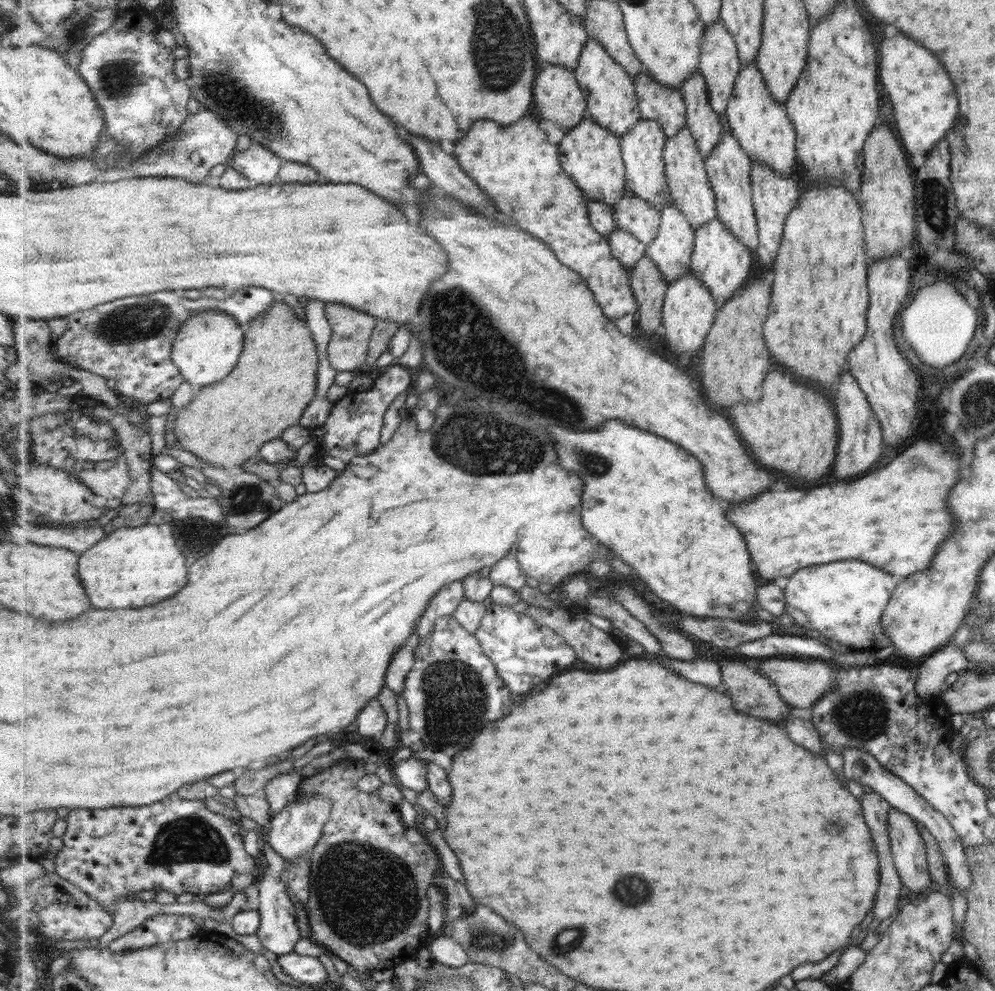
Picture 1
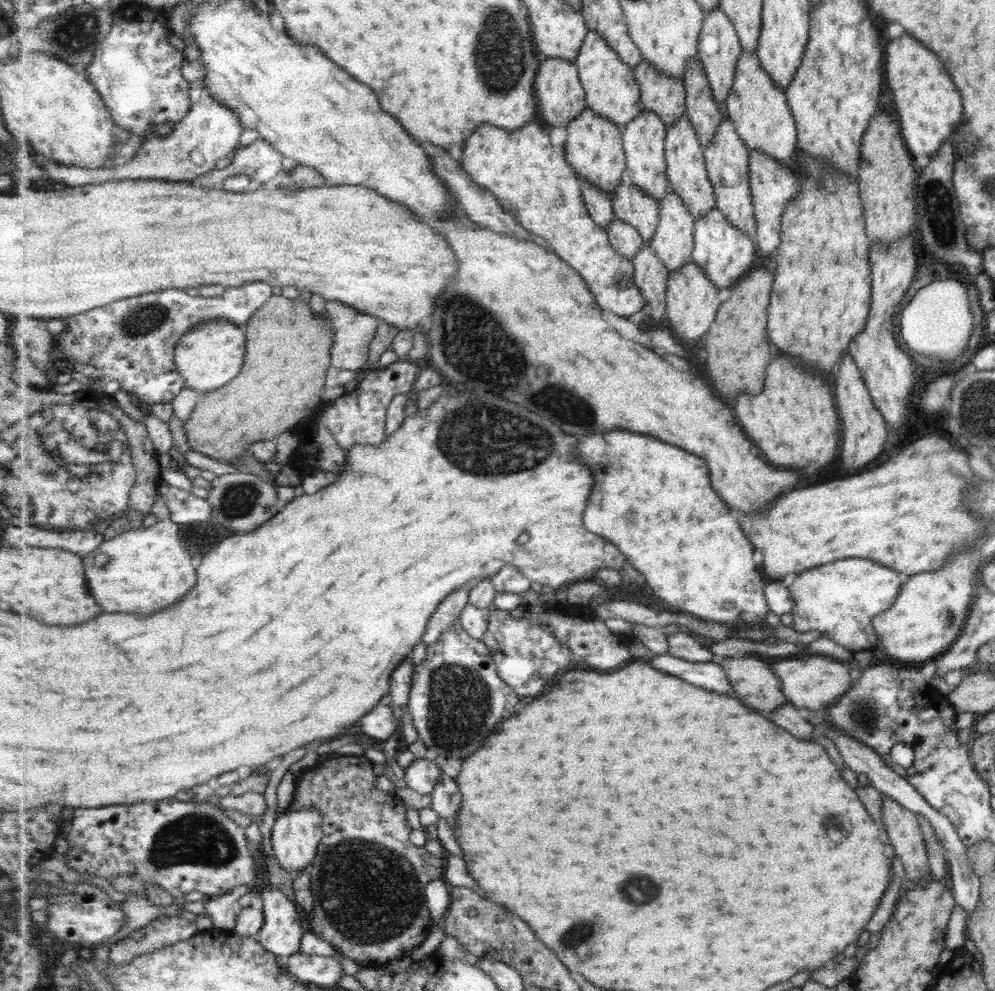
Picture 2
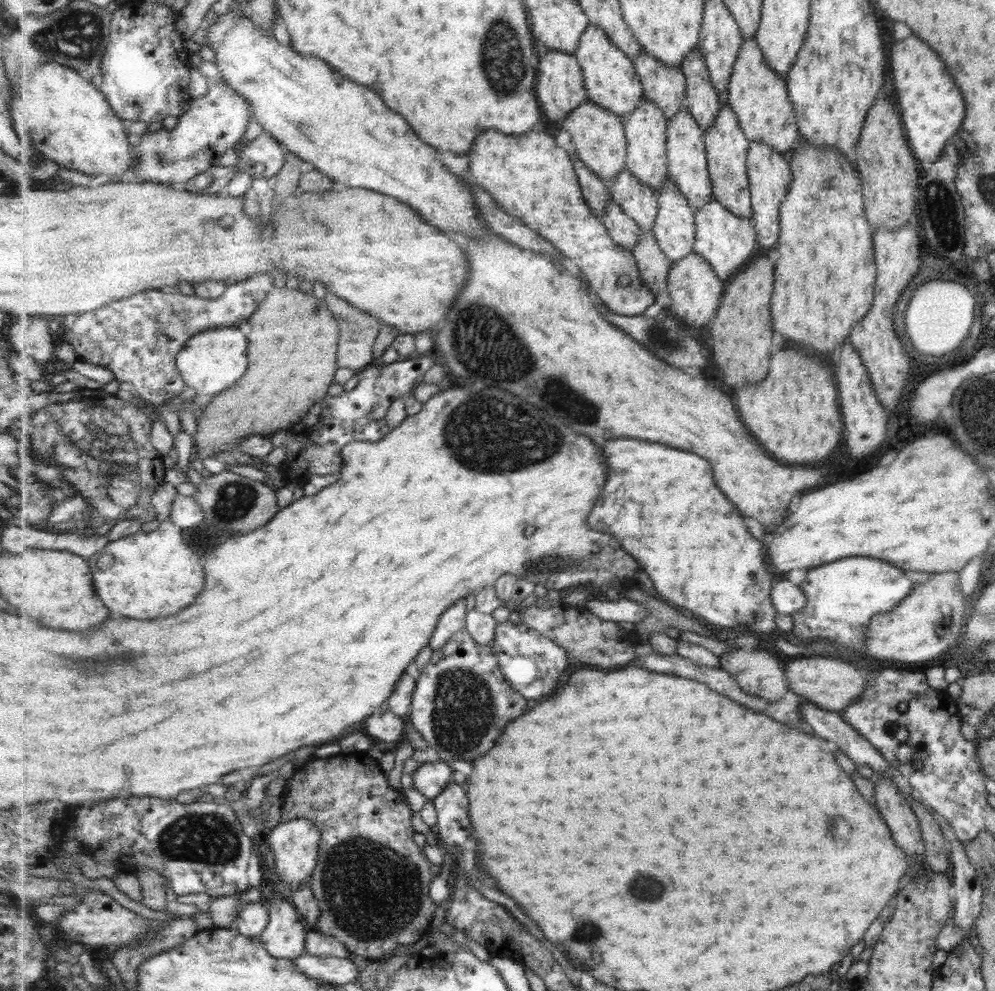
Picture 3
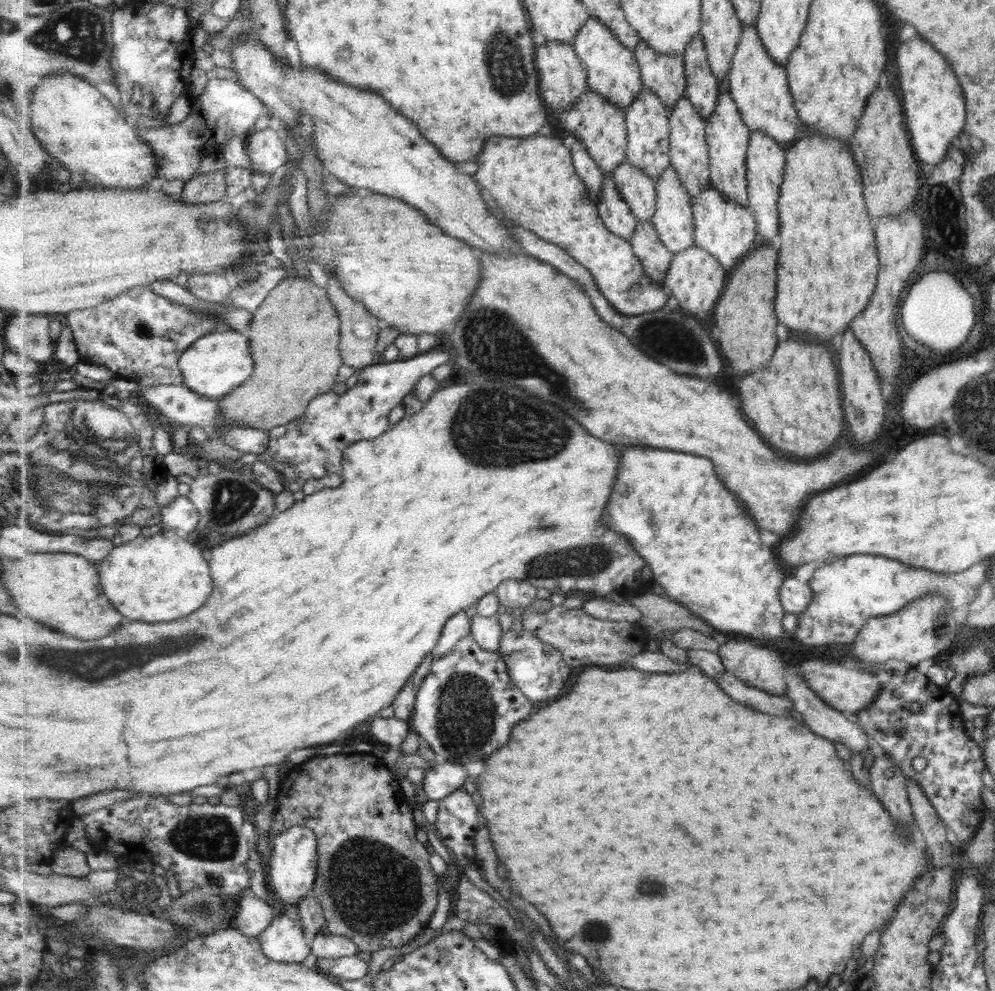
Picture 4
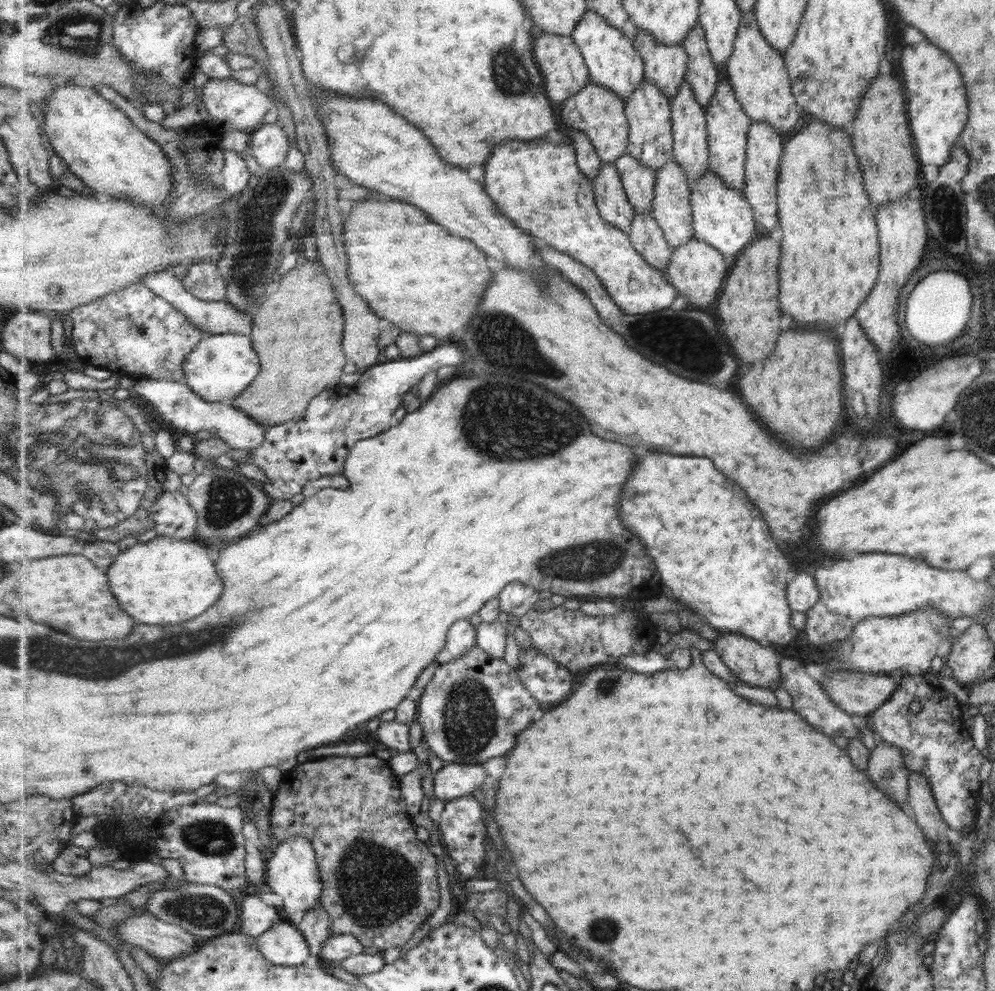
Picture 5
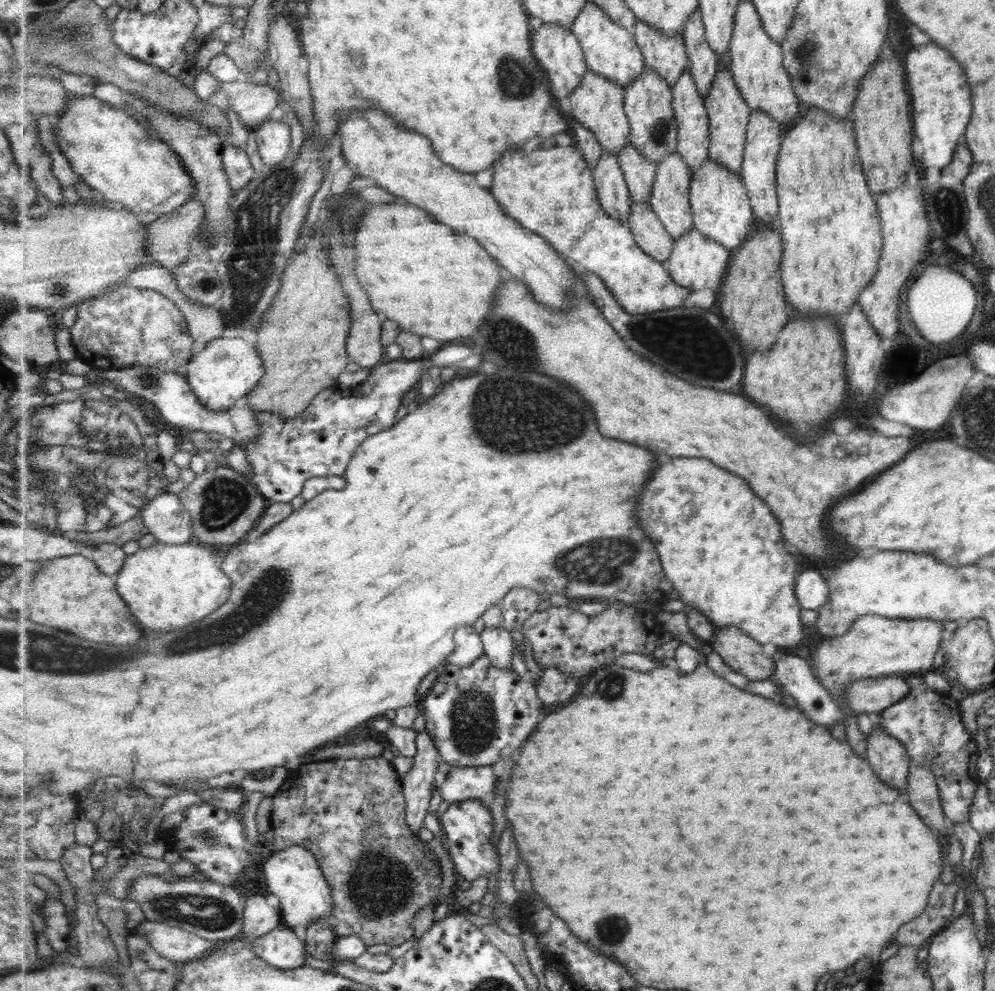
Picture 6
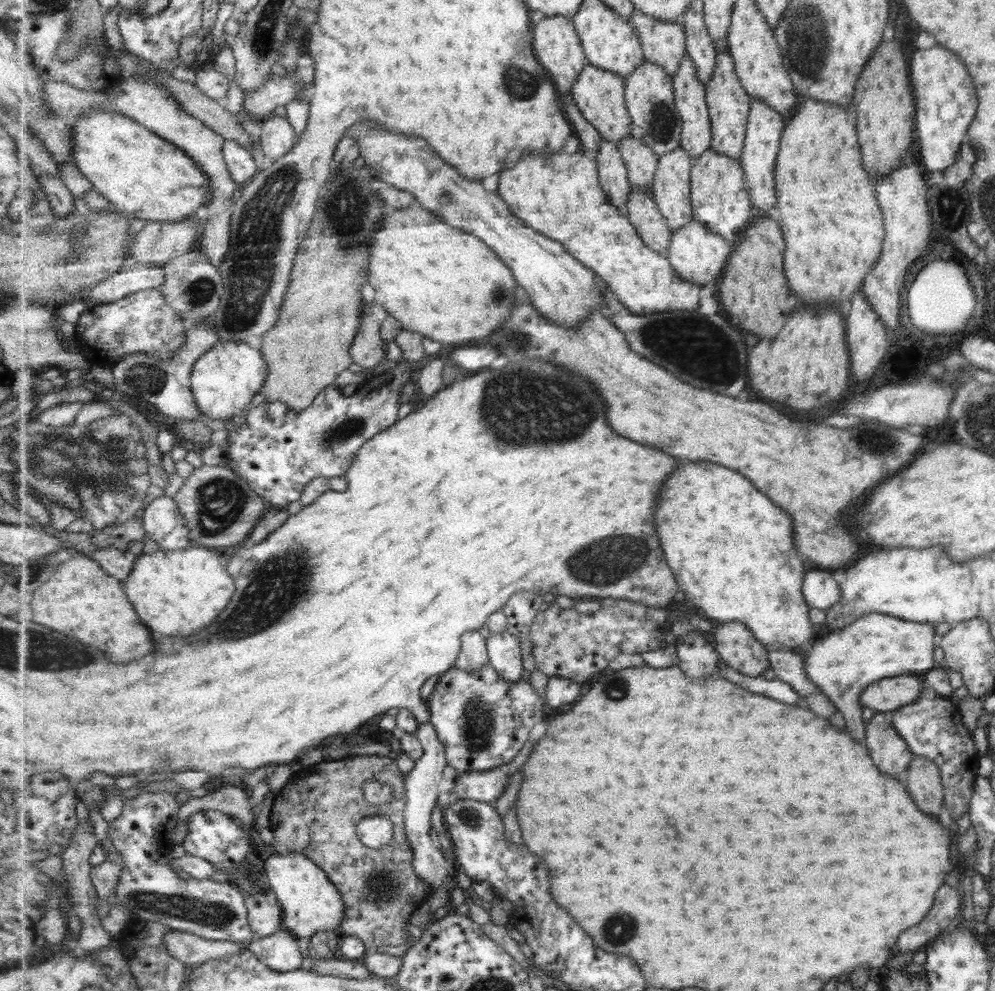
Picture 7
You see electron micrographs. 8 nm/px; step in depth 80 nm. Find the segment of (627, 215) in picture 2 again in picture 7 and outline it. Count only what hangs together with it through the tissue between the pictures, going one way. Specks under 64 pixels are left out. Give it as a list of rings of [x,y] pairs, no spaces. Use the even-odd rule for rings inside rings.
[[[631,135],[620,142],[619,151],[627,166],[632,189],[652,187],[660,164],[660,157],[653,149]]]

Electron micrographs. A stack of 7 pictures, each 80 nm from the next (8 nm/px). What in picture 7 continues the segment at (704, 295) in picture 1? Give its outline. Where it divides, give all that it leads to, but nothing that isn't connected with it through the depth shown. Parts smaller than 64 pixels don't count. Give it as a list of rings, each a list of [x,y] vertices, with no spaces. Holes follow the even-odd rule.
[[[691,221],[672,234],[668,259],[676,273],[687,282],[693,282],[701,287],[714,285],[721,279],[725,264],[734,252],[736,244],[725,240],[720,234],[715,234],[699,221]]]

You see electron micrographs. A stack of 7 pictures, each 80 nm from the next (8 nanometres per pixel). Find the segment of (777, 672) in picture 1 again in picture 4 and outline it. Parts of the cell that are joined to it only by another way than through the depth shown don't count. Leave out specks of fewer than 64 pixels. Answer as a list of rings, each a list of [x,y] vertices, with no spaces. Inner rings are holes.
[[[809,660],[802,662],[801,677],[803,677],[812,690],[827,707],[832,710],[841,711],[848,716],[852,716],[857,711],[864,711],[873,704],[873,698],[877,696],[882,678],[875,680],[873,674],[867,670],[847,670],[839,664],[833,662],[821,662],[821,660]]]

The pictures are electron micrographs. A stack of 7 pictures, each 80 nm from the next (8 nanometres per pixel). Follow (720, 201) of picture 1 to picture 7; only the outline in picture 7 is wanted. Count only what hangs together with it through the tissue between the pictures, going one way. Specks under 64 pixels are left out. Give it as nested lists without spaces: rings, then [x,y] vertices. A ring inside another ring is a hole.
[[[729,51],[717,55],[716,70],[713,71],[712,79],[706,84],[706,99],[712,117],[712,148],[721,155],[740,160],[748,131],[752,98],[741,84],[734,58]]]

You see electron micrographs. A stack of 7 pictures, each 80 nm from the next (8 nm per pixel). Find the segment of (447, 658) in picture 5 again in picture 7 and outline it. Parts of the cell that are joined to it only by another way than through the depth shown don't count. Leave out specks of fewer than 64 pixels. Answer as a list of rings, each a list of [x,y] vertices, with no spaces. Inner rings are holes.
[[[477,629],[461,636],[462,650],[456,667],[469,672],[477,672],[491,662],[486,638]]]

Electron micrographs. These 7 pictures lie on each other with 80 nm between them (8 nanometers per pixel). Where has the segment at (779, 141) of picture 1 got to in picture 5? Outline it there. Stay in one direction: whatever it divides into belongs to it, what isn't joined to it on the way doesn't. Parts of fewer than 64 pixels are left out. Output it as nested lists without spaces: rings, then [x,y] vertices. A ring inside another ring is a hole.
[[[753,10],[742,13],[734,48],[732,58],[727,62],[728,81],[733,85],[744,111],[752,122],[768,122],[783,137],[785,134],[793,134],[801,120],[803,108],[799,108],[792,91],[792,80],[784,55],[764,37]]]

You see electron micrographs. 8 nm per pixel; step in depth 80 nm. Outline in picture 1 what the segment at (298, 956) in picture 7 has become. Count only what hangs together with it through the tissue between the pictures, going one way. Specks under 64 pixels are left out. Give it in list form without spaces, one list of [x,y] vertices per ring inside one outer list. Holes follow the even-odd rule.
[[[271,845],[264,848],[263,854],[267,861],[266,871],[262,879],[256,883],[259,888],[261,924],[256,936],[262,946],[275,955],[289,954],[295,950],[295,945],[301,939],[301,930],[297,922],[297,908],[289,896],[288,884],[281,878],[288,862]]]

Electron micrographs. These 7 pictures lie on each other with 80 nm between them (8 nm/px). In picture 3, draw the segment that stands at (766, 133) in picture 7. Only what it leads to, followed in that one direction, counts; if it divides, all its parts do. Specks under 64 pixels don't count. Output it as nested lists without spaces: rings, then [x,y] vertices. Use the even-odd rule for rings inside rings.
[[[752,141],[748,151],[748,173],[754,210],[753,223],[755,223],[761,246],[769,249],[771,246],[775,246],[777,240],[779,240],[781,203],[784,202],[785,197],[788,195],[789,185],[793,183],[791,163],[789,158],[777,153],[770,144]]]

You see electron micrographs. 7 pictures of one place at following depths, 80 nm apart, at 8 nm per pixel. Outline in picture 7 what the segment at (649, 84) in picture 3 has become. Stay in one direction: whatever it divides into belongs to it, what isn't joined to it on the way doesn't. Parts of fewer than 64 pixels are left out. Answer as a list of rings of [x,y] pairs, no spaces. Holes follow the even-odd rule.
[[[636,10],[630,22],[640,36],[645,59],[661,65],[670,76],[674,76],[688,50],[681,20],[665,22]]]

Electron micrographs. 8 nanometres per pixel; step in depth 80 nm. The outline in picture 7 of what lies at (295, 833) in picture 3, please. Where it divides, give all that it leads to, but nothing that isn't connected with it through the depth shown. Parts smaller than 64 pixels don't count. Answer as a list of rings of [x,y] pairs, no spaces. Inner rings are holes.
[[[303,853],[271,855],[265,858],[266,877],[271,893],[282,909],[284,928],[298,938],[304,956],[310,954],[310,938],[321,931],[340,934],[340,924],[345,918],[347,905],[333,881],[311,857]]]

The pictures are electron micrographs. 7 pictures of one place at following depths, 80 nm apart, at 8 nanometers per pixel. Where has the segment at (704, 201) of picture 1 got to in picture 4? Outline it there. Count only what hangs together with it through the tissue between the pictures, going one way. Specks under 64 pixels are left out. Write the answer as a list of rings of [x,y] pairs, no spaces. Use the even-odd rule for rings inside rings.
[[[686,95],[678,100],[676,106],[671,110],[671,154],[672,168],[680,174],[681,182],[684,182],[685,189],[689,195],[701,195],[709,189],[710,183],[710,153],[707,141],[706,119],[696,111],[695,104]]]

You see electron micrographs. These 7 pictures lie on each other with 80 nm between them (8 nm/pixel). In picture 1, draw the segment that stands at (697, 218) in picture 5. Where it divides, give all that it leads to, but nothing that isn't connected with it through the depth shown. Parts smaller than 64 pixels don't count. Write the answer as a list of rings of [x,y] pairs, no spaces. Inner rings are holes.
[[[719,218],[713,219],[711,223],[696,230],[696,244],[690,270],[711,291],[713,297],[723,298],[726,302],[747,284],[753,270],[753,253]]]

